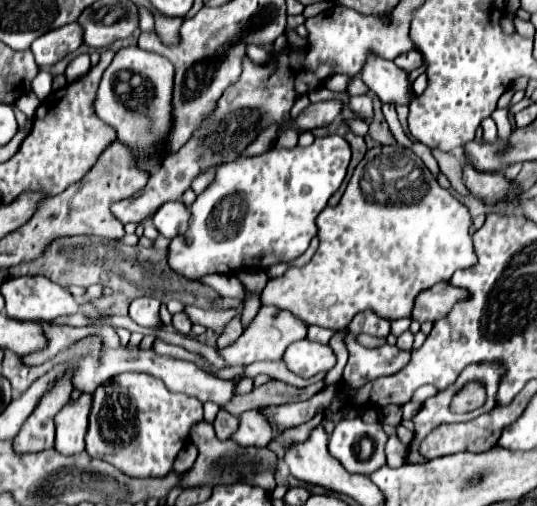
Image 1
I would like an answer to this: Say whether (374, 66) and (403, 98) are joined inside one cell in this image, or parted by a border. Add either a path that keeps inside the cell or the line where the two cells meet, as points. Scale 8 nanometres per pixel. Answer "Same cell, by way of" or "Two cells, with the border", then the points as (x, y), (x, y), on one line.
Same cell, by way of (390, 81)

